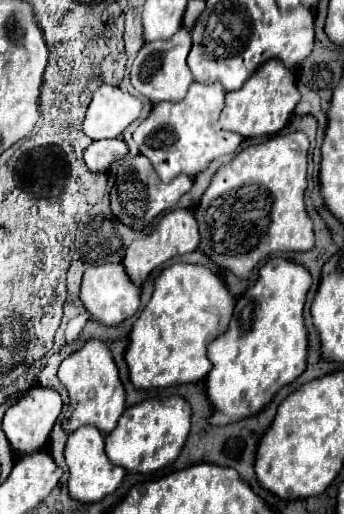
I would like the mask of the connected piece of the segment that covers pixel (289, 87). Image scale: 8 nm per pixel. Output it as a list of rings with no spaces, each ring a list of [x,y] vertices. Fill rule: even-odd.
[[[268,61],[244,83],[242,89],[226,93],[226,105],[220,115],[220,127],[244,137],[274,135],[288,123],[298,101],[300,93],[296,89],[294,73],[278,61]]]

